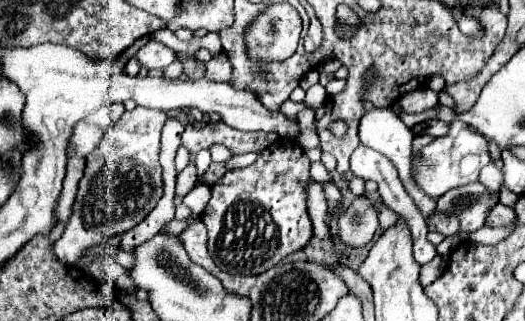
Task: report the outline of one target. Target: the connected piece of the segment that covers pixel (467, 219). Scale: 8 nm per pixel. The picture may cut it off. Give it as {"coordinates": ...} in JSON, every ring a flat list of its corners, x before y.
{"coordinates":[[475,181,471,185,451,189,443,197,437,199,437,211,457,215,461,221,461,231,477,231,485,225,485,217,495,205,495,197,491,197,485,187]]}

